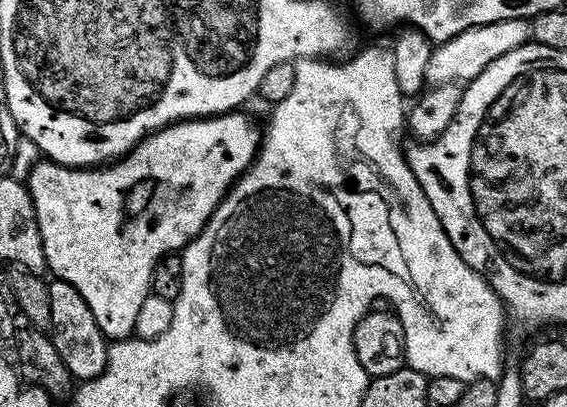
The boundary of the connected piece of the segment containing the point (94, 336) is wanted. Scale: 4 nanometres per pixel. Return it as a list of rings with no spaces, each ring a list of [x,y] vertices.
[[[57,280],[50,282],[48,300],[52,300],[52,320],[48,333],[52,344],[56,344],[56,352],[60,352],[60,360],[64,360],[64,368],[68,368],[71,379],[84,383],[99,378],[108,364],[110,346],[100,324],[96,324],[96,316],[92,316],[92,308],[88,308],[84,296],[80,296],[72,284]]]

